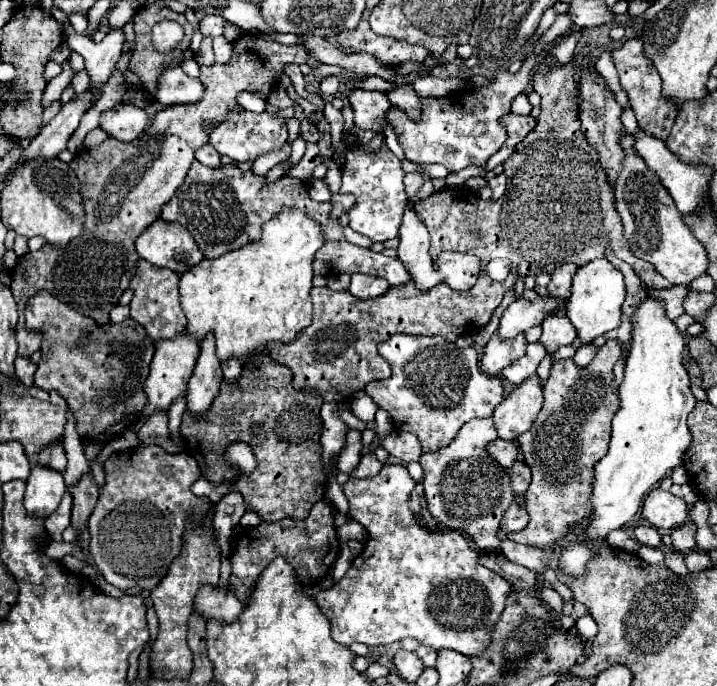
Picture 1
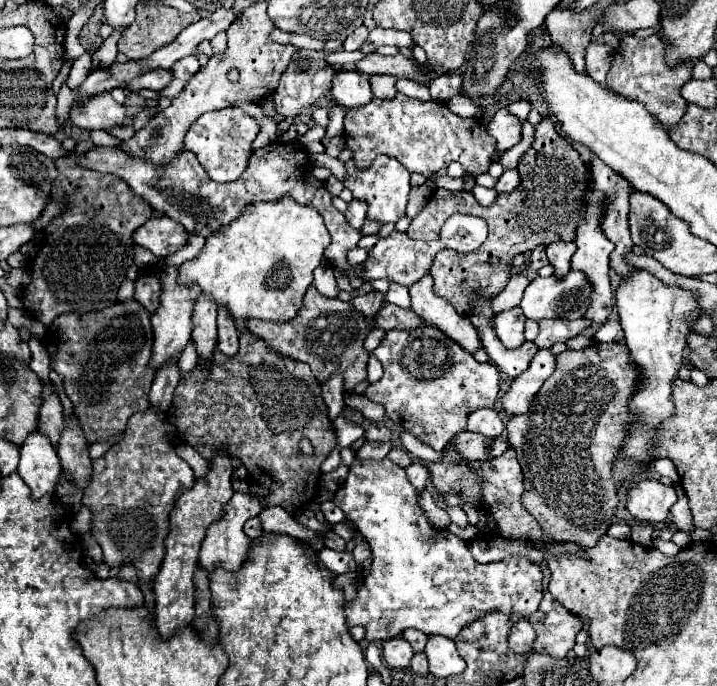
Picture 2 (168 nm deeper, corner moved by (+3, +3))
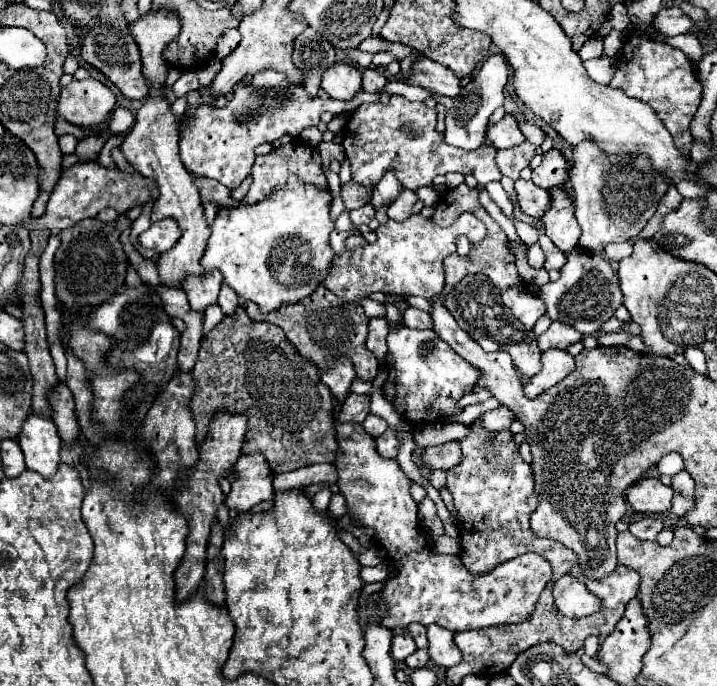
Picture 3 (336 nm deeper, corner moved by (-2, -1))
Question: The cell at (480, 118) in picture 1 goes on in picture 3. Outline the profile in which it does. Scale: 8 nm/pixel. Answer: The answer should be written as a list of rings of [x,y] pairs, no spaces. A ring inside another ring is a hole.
[[[392,95],[388,105],[360,105],[346,125],[342,147],[346,159],[352,163],[352,179],[366,187],[376,185],[388,169],[394,169],[402,179],[402,185],[412,191],[432,185],[434,177],[446,175],[450,171],[472,175],[480,185],[498,181],[502,177],[494,161],[498,151],[496,147],[480,145],[474,151],[464,151],[460,147],[448,145],[444,141],[444,133],[436,131],[436,109],[430,109],[424,103],[408,101],[402,95]]]

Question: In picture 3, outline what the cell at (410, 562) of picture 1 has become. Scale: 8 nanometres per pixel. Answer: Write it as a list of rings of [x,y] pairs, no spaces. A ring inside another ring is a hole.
[[[338,423],[338,457],[336,457],[336,469],[338,469],[338,487],[348,503],[348,513],[354,521],[358,521],[362,527],[368,527],[374,531],[374,541],[384,551],[386,559],[392,563],[394,573],[386,581],[382,591],[382,601],[386,607],[386,615],[382,617],[382,625],[388,629],[406,629],[410,623],[422,623],[424,627],[436,623],[440,627],[450,629],[452,633],[490,627],[490,625],[504,625],[504,623],[522,623],[526,621],[538,603],[540,593],[544,591],[546,583],[552,579],[550,563],[536,555],[536,553],[524,553],[518,555],[506,563],[496,565],[492,571],[484,575],[474,575],[466,567],[462,567],[460,555],[440,555],[430,545],[430,535],[420,527],[418,521],[418,505],[410,495],[410,479],[404,475],[404,471],[398,467],[398,463],[392,459],[382,459],[376,453],[374,437],[366,435],[366,431],[360,425],[352,423]]]

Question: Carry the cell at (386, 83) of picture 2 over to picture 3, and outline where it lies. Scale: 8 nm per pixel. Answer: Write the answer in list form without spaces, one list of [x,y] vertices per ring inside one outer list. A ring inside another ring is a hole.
[[[366,69],[362,73],[362,87],[364,87],[364,91],[368,91],[368,93],[382,93],[386,85],[388,85],[388,79],[382,73],[378,73],[376,69]]]

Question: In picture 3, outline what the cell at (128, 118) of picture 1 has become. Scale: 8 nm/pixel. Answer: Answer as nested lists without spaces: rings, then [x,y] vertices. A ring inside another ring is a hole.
[[[96,79],[72,81],[62,89],[58,99],[58,113],[72,125],[96,129],[114,111],[114,93]]]

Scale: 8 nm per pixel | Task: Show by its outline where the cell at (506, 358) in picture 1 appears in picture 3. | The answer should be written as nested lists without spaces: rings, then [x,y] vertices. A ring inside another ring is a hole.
[[[510,287],[510,291],[502,293],[502,301],[528,331],[534,327],[538,317],[544,315],[542,299],[538,299],[534,293],[518,293],[516,287]]]

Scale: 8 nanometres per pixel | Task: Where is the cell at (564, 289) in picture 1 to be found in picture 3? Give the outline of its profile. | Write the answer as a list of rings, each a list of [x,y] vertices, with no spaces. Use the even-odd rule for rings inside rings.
[[[564,187],[554,189],[550,193],[550,199],[550,209],[542,217],[546,235],[560,251],[570,253],[576,249],[580,239],[580,227],[574,219],[574,201]]]

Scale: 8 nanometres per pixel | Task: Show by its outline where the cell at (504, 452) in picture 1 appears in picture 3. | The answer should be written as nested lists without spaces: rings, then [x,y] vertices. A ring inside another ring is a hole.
[[[448,441],[436,447],[428,447],[422,451],[420,455],[420,465],[428,467],[428,469],[442,469],[448,471],[450,467],[458,465],[462,461],[462,447],[458,441]]]

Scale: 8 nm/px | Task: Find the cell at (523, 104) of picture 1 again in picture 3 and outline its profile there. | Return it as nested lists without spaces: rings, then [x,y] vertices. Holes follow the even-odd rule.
[[[522,119],[518,125],[520,125],[520,131],[524,133],[524,137],[526,137],[532,145],[540,145],[540,143],[542,143],[542,139],[544,139],[544,131],[542,131],[534,121]]]

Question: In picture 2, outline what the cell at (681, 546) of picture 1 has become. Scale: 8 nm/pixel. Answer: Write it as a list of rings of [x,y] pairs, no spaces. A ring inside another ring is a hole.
[[[677,483],[675,485],[675,491],[677,491],[677,503],[671,507],[671,519],[675,523],[675,527],[679,531],[693,531],[693,523],[691,523],[691,511],[689,511],[689,503],[687,503],[687,495],[683,491],[683,487]]]

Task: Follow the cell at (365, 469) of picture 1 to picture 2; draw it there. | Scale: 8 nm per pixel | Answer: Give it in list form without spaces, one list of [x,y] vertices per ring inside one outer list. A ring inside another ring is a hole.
[[[367,441],[361,449],[359,449],[359,453],[357,453],[357,457],[359,459],[385,459],[387,457],[387,453],[393,449],[393,443],[389,441],[389,443],[371,443],[371,441]]]

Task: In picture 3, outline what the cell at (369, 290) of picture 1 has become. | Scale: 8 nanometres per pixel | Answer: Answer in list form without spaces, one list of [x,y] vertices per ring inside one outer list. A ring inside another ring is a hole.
[[[372,317],[368,323],[368,337],[366,347],[382,361],[386,357],[386,335],[388,335],[388,321],[386,317]]]

